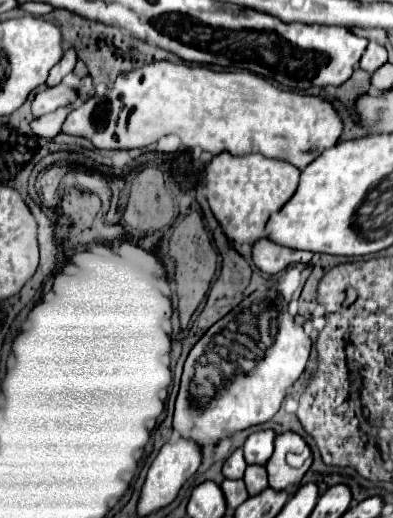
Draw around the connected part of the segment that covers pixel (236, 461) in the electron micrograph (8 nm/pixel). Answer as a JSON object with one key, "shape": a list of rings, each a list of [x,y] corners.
{"shape":[[[237,448],[237,450],[227,458],[227,462],[223,464],[223,474],[225,474],[225,478],[239,480],[239,478],[243,478],[245,468],[247,468],[247,462],[245,462],[245,458],[243,458],[243,450]]]}

